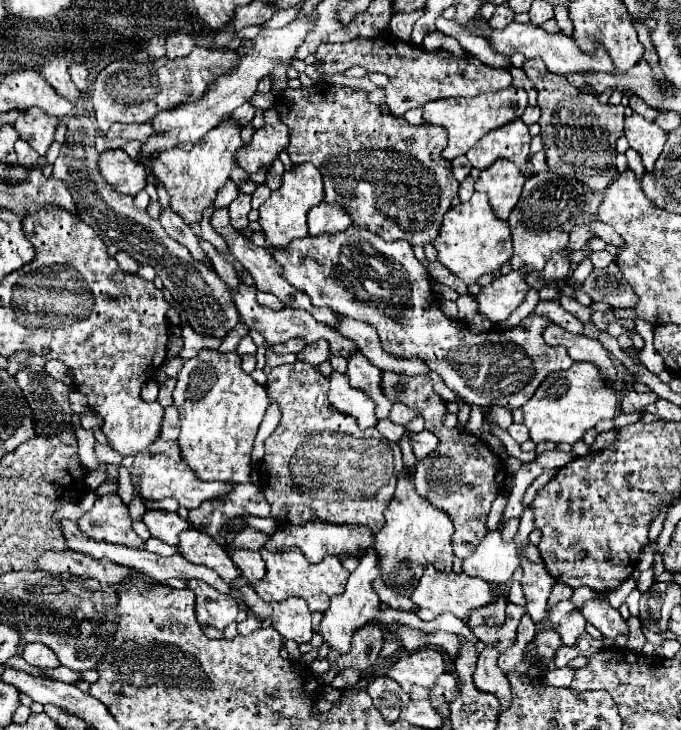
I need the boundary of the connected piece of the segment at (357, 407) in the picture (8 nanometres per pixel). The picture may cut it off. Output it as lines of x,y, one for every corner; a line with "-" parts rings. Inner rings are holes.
333,371
331,377
331,389
329,389
329,403
345,413
357,419
361,429
369,429
377,425
377,417
375,417
375,403
371,397
367,397
361,389
355,389
349,385
347,375

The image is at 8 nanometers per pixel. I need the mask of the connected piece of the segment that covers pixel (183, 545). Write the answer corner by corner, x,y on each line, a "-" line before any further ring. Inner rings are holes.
195,529
183,531
179,535
179,549
191,563
213,569
227,585
231,585
241,575
239,567
231,563
231,557
223,551
223,547
205,533
199,533

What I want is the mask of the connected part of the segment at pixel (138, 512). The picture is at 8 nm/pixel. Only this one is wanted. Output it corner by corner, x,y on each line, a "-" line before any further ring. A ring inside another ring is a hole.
139,493
133,495
133,501
131,501
131,505
129,505
129,511
131,511
131,517
133,517
133,519
142,519
146,512
146,508
143,505
143,498

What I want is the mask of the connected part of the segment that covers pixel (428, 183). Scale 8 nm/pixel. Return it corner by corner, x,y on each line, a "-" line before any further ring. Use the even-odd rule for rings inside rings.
317,83
313,87
301,87
301,89
287,89
283,91
281,97
277,97
277,109
281,115
281,121
289,127
291,131
291,143
289,143
289,155
291,161
297,165
311,161
323,175
323,183
325,183
325,203
339,203
341,207
347,207
347,211
351,211
351,221
357,227
369,229
373,233
377,233
383,241
409,241
411,245
429,245
433,243
435,235
439,235
439,227
443,223
443,215
449,211
453,197
459,191
459,181
453,177
451,173
451,161
441,157
441,151
447,145
447,131
439,125
431,125
431,123
423,123
419,127
405,123
399,117
381,117
381,111
377,105
367,101
367,91
355,91
351,87
341,87
341,85
331,85
331,83

